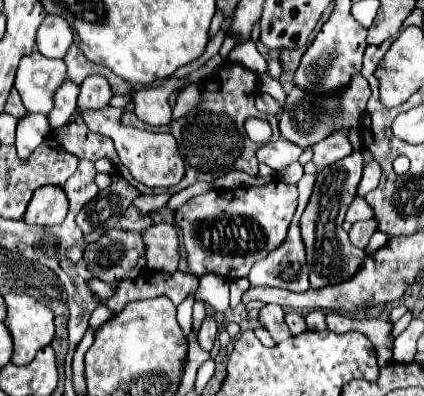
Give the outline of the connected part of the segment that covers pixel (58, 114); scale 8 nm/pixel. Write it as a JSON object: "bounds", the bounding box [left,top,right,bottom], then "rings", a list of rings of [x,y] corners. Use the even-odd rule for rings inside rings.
{"bounds":[47,80,79,128],"rings":[[[65,80],[61,84],[61,88],[55,94],[55,108],[47,116],[51,128],[59,128],[67,124],[69,118],[77,112],[77,94],[79,94],[79,86],[73,84],[71,80]]]}

